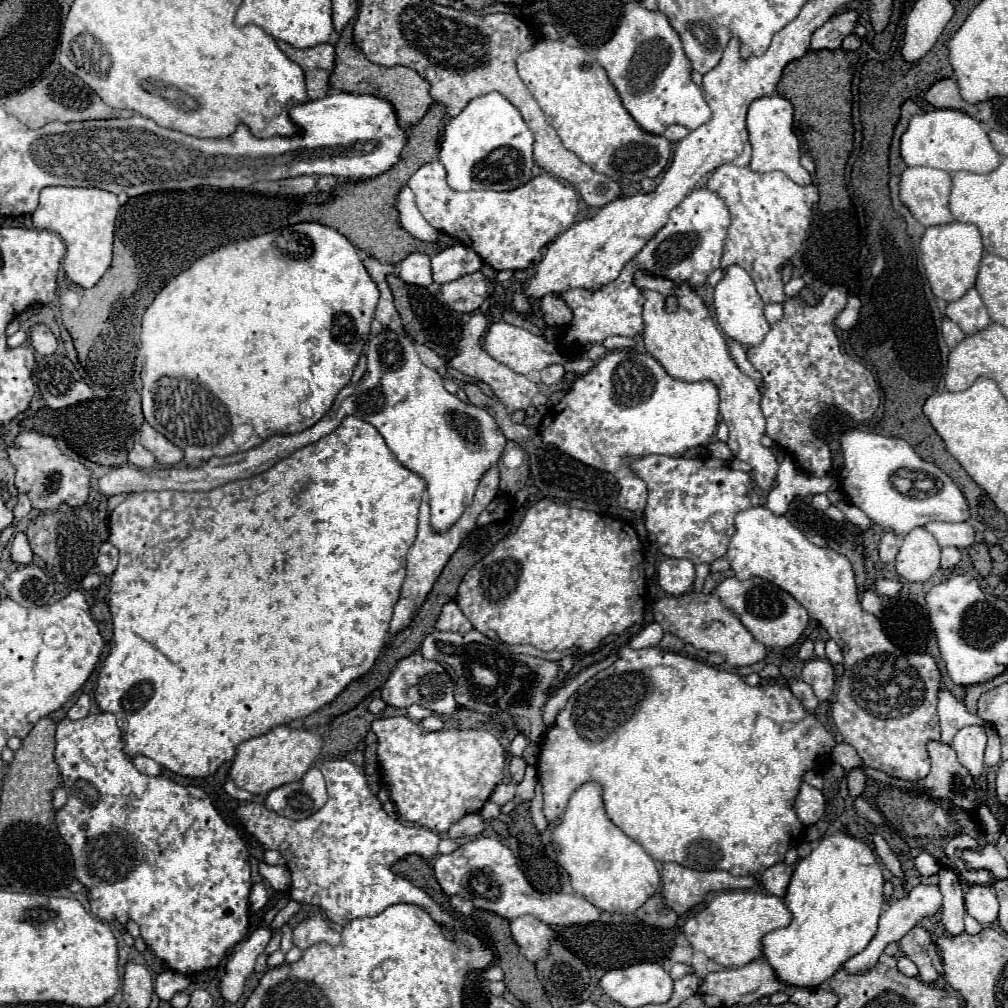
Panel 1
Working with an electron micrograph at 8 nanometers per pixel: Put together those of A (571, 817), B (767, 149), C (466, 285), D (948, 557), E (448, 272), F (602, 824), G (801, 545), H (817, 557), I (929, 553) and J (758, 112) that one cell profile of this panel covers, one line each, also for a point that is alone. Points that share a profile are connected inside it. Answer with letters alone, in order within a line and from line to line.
A F
B J
C
D
E
G H
I

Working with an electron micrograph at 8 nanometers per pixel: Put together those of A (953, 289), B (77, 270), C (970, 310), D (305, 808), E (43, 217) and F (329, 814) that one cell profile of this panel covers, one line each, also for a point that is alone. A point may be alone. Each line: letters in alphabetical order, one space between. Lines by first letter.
A
B E
C
D
F

